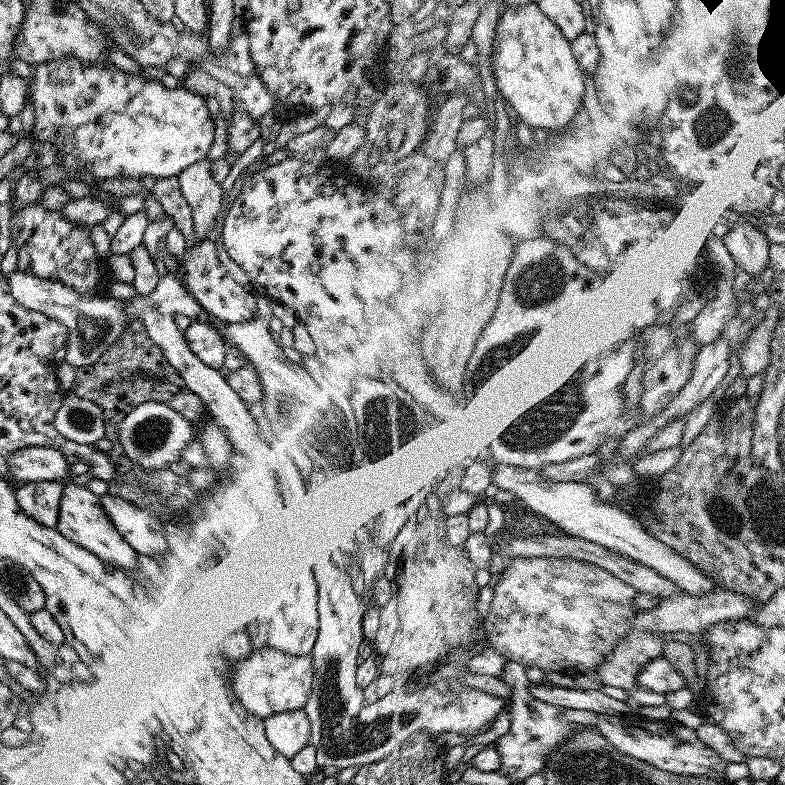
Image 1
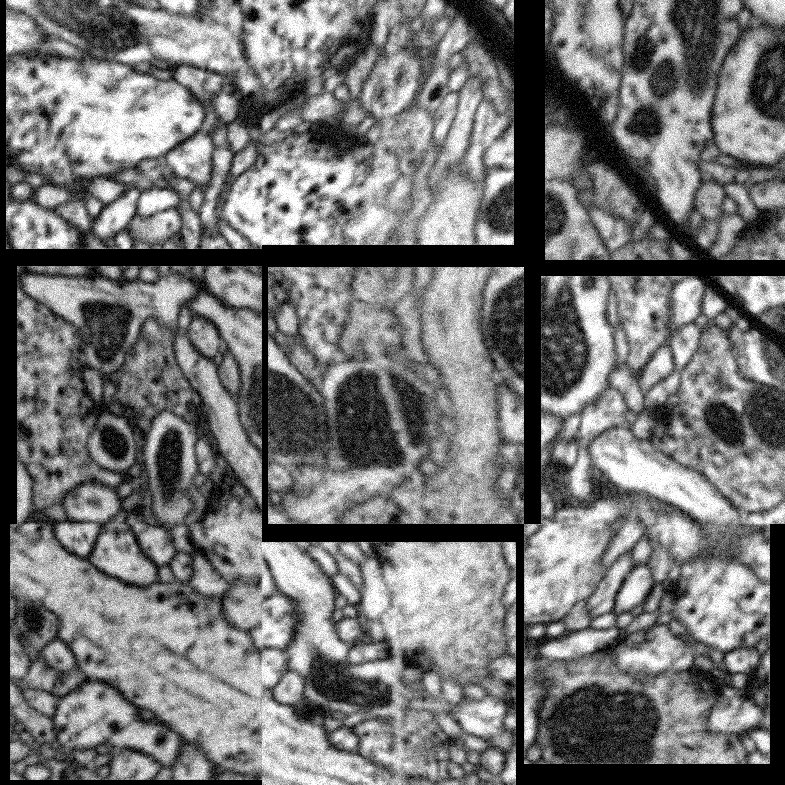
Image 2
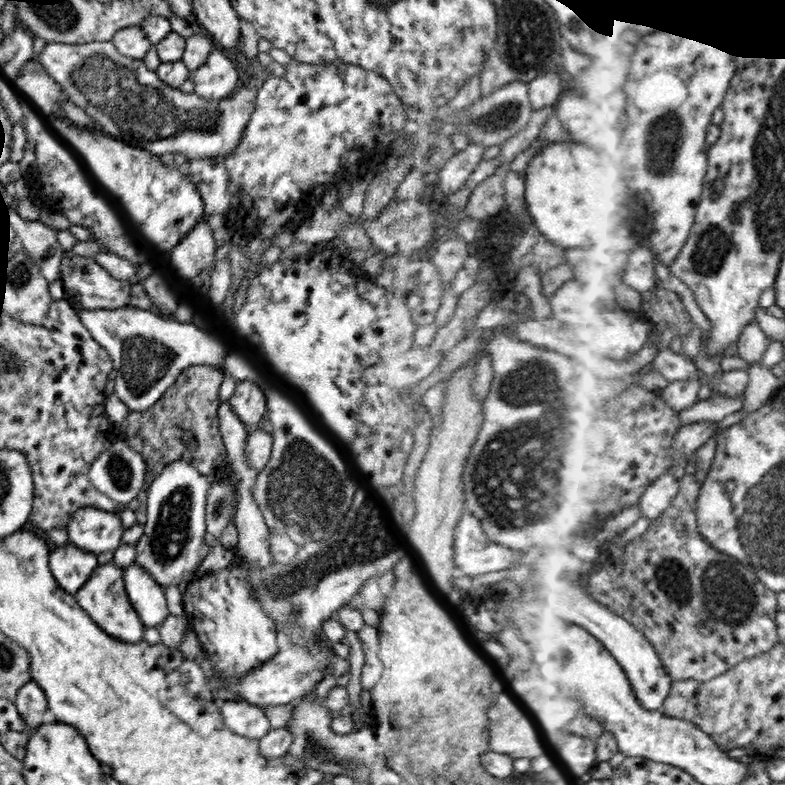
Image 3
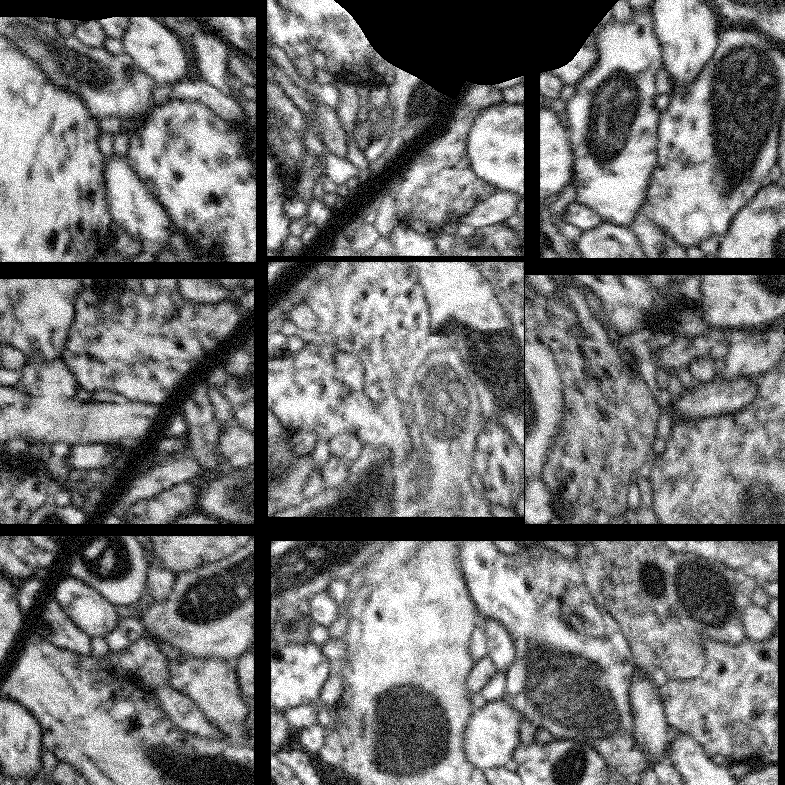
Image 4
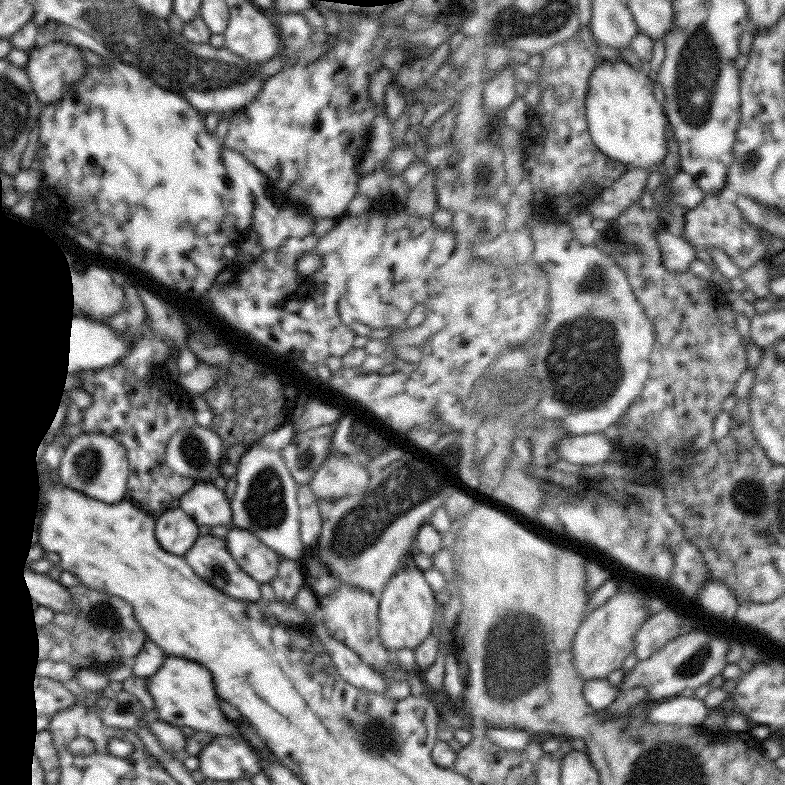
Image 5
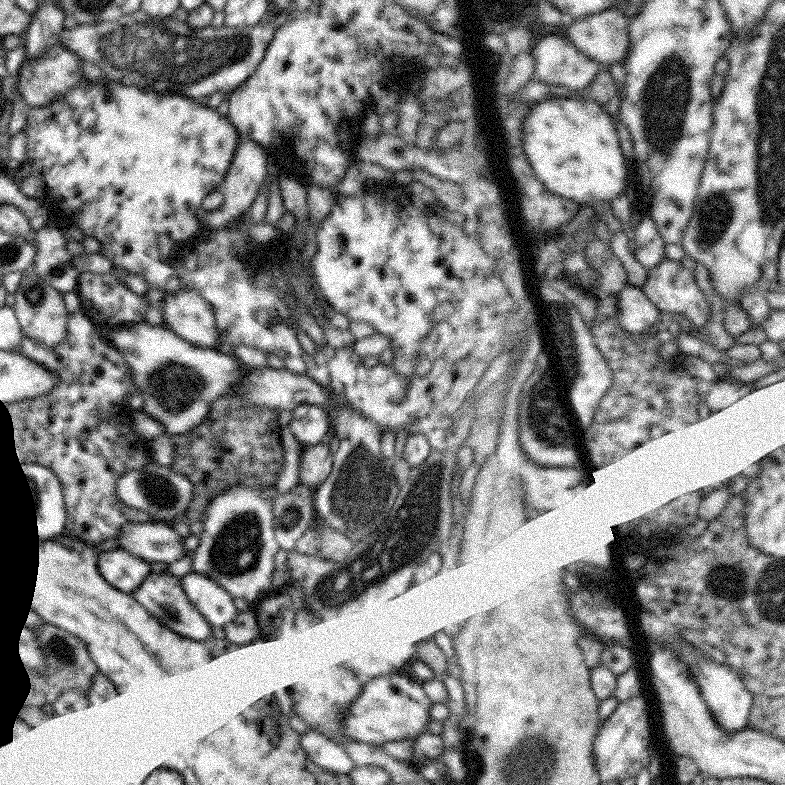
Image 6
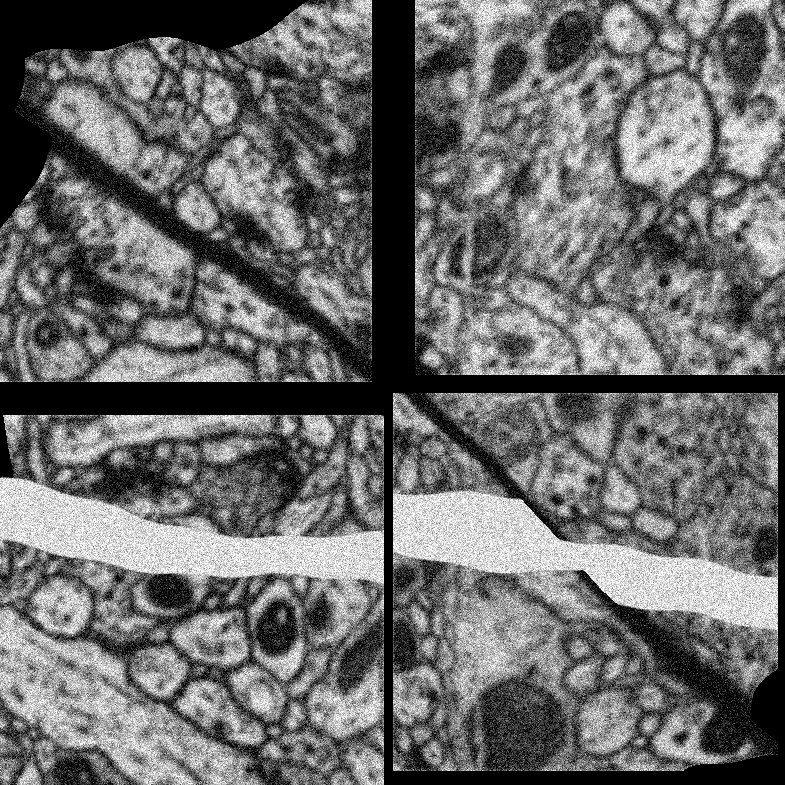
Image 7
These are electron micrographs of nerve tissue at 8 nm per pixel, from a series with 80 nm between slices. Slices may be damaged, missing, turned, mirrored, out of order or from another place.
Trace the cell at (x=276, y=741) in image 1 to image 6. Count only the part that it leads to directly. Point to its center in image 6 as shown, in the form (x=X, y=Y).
(x=325, y=753)

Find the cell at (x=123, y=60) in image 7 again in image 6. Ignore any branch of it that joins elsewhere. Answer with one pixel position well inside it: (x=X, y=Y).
(x=157, y=2)

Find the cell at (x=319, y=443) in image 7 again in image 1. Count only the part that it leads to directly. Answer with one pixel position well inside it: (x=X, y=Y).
(x=206, y=344)

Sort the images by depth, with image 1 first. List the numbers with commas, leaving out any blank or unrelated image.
1, 2, 3, 6, 5, 4, 7

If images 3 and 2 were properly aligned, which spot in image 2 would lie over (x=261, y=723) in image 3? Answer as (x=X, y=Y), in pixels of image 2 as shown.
(x=274, y=664)

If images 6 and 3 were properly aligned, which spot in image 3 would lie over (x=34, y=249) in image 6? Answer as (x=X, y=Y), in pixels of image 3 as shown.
(x=15, y=237)

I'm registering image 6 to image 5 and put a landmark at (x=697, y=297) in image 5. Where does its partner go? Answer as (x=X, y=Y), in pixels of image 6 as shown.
(x=656, y=357)

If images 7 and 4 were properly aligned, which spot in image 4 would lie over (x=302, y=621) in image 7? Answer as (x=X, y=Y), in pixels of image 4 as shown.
(x=133, y=553)

